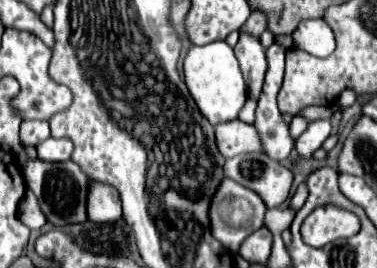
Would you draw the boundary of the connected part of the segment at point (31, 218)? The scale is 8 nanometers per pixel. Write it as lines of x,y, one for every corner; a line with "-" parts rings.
28,190
24,196
24,202
20,206
20,220
24,226
28,226
30,230
40,230
46,224
46,218
38,206
36,196

